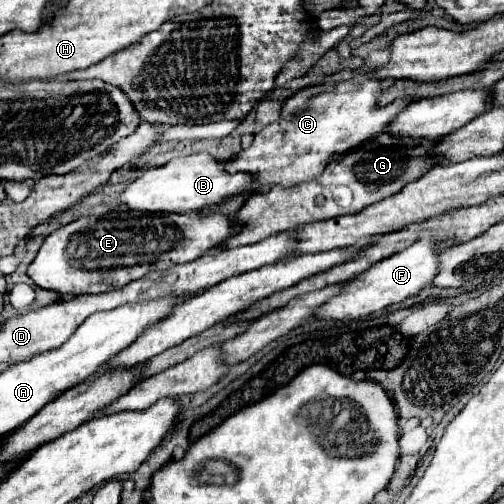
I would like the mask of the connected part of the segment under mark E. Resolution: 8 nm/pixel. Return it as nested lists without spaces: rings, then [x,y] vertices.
[[[113,210],[103,216],[79,218],[51,232],[39,248],[39,254],[27,268],[27,276],[43,290],[73,290],[69,274],[85,274],[85,292],[121,288],[143,278],[151,270],[169,270],[169,266],[193,262],[217,244],[225,242],[239,228],[227,216],[209,214],[145,214],[133,210]]]

